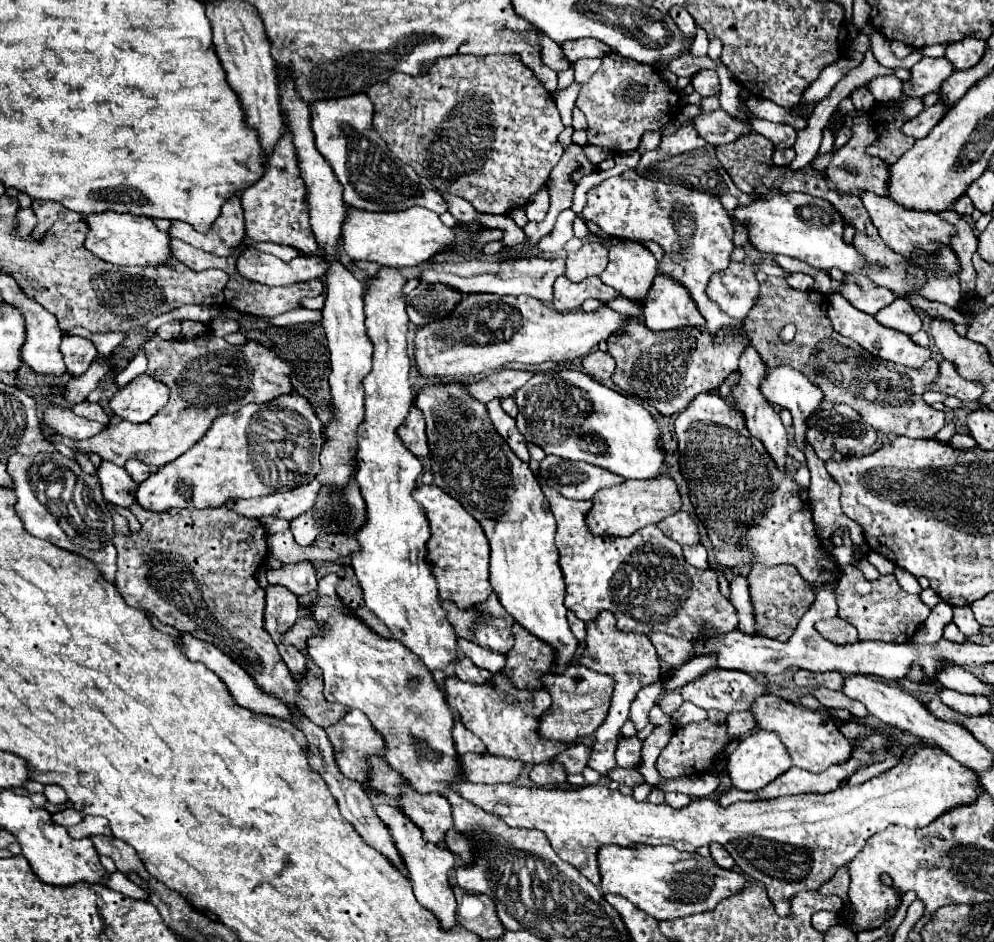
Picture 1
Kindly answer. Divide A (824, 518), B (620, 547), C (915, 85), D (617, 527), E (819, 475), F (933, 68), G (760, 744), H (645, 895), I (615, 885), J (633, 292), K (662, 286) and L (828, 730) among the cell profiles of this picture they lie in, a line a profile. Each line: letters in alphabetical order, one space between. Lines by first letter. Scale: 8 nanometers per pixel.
A E
B
C F
D
G
H I
J
K
L

